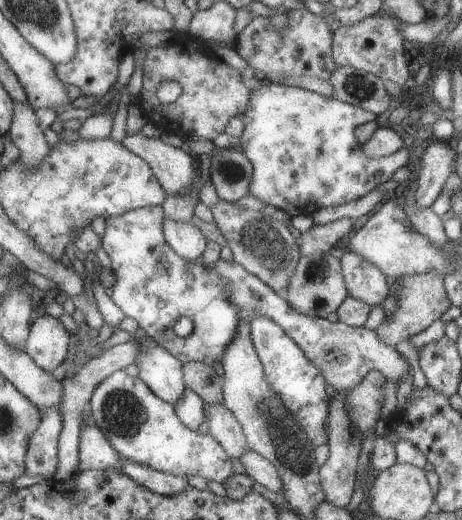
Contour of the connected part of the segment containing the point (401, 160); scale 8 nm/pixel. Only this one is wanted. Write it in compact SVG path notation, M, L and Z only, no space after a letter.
M265 80L262 81L257 88L251 90L251 98L250 101L247 102L247 110L243 112L241 117L244 129L243 134L238 138L241 144L239 148L242 149L243 154L245 154L252 166L251 180L249 180L249 186L247 186L247 195L257 198L257 200L261 200L264 205L271 205L275 208L279 208L279 210L287 212L291 217L297 216L298 214L311 215L313 212L319 210L319 208L325 206L339 206L339 204L347 204L347 202L351 202L351 200L357 200L357 198L362 197L367 194L367 192L375 189L377 185L389 180L397 168L401 168L401 166L406 167L407 157L412 150L403 146L401 150L397 150L389 156L383 158L367 158L367 156L361 152L361 148L359 148L359 143L356 141L353 130L355 130L356 126L374 121L376 115L349 103L341 102L333 97L326 97L315 93L314 91L301 89L301 87L299 88L296 86L294 82L284 85L277 82L269 83Z

